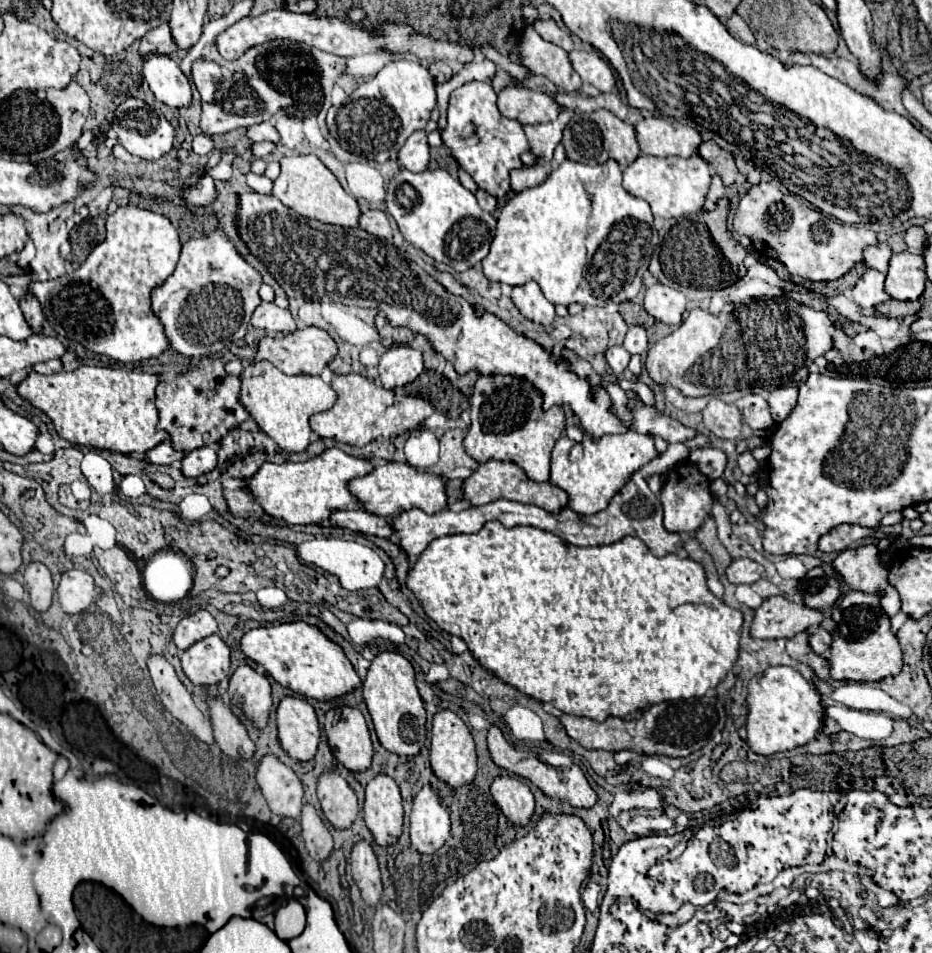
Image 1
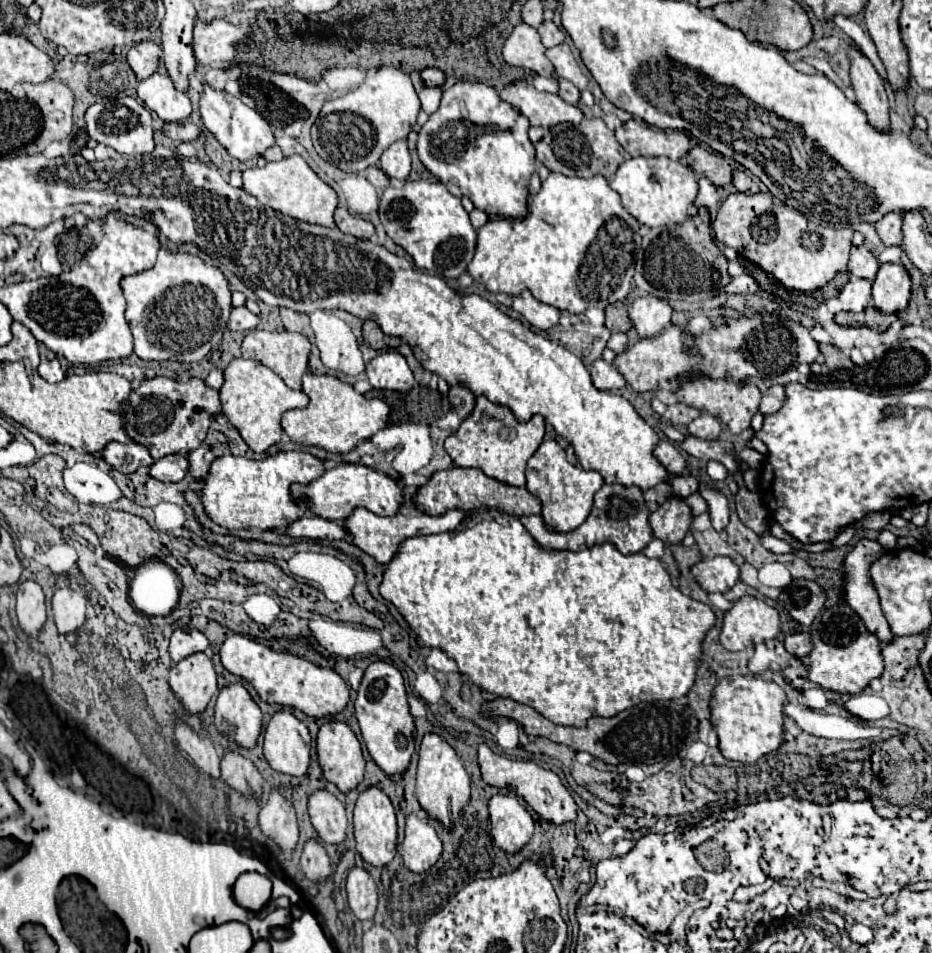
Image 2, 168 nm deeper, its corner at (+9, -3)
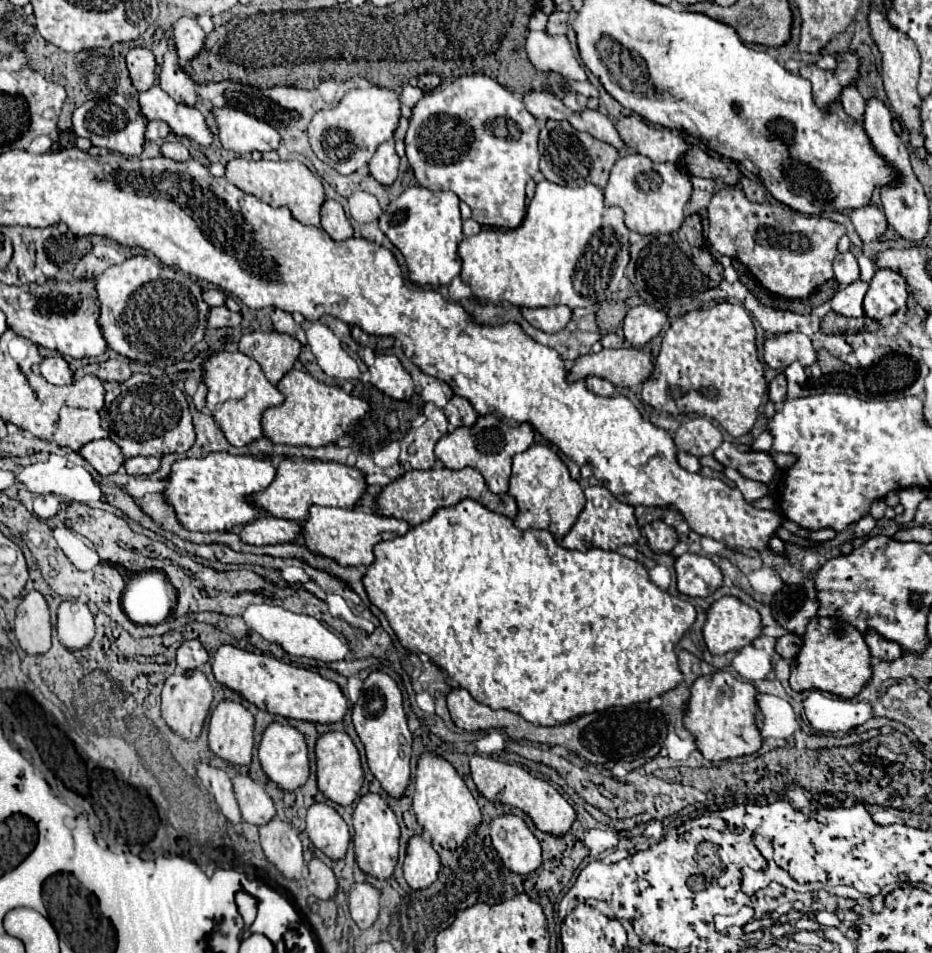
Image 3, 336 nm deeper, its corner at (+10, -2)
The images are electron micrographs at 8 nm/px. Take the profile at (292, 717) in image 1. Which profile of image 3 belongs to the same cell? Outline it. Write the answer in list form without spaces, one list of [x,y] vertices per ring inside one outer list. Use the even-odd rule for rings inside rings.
[[[275,721],[265,729],[263,739],[259,743],[259,761],[261,761],[261,767],[267,773],[267,777],[285,791],[293,791],[293,789],[305,785],[305,781],[309,777],[309,751],[305,745],[305,737],[301,731],[297,731],[289,723]]]

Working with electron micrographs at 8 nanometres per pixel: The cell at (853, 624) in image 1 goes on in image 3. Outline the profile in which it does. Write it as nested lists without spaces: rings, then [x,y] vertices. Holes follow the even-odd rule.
[[[813,617],[803,635],[803,647],[791,667],[791,687],[795,691],[819,689],[843,699],[855,697],[871,679],[871,653],[865,645],[863,633],[853,629],[841,617]]]

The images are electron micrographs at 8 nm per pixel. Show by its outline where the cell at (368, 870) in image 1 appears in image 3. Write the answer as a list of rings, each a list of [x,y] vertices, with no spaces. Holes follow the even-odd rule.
[[[367,881],[353,883],[349,891],[349,909],[353,921],[361,929],[371,927],[379,913],[379,891]]]

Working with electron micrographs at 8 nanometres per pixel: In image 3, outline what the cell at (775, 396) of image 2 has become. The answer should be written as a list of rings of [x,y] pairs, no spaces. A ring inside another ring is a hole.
[[[779,373],[779,375],[769,383],[769,401],[773,401],[775,405],[781,405],[781,403],[785,401],[785,393],[787,393],[785,375]]]

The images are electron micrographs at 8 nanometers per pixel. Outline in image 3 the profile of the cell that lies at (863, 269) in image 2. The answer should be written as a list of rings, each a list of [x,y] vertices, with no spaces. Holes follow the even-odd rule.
[[[851,251],[837,255],[833,261],[833,269],[835,269],[835,279],[843,285],[849,285],[859,279],[859,263]]]

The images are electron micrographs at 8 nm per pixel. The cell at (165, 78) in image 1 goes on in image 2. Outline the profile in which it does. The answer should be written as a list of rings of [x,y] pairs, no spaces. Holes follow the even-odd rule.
[[[152,74],[138,84],[138,98],[164,122],[182,122],[192,114],[192,104],[184,92],[178,92],[168,74]]]

